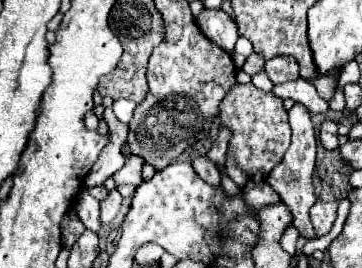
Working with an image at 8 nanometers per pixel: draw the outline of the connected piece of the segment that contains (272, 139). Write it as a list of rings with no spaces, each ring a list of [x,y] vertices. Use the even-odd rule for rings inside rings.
[[[251,82],[236,83],[220,104],[220,120],[222,126],[228,126],[234,132],[228,146],[230,154],[236,158],[236,162],[250,176],[252,182],[264,182],[290,146],[288,112],[284,110],[282,100],[276,98],[272,92],[262,92]]]

